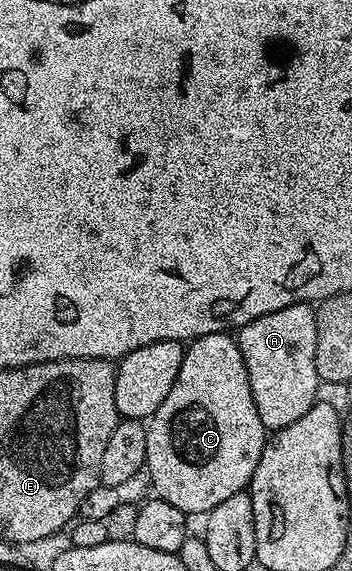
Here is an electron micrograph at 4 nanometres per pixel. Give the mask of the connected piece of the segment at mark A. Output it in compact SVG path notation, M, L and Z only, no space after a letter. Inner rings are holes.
M297 303L288 305L288 309L256 317L256 321L237 328L236 338L248 371L248 385L252 385L260 421L264 421L271 432L292 425L292 421L300 421L319 398L314 313L311 304Z

